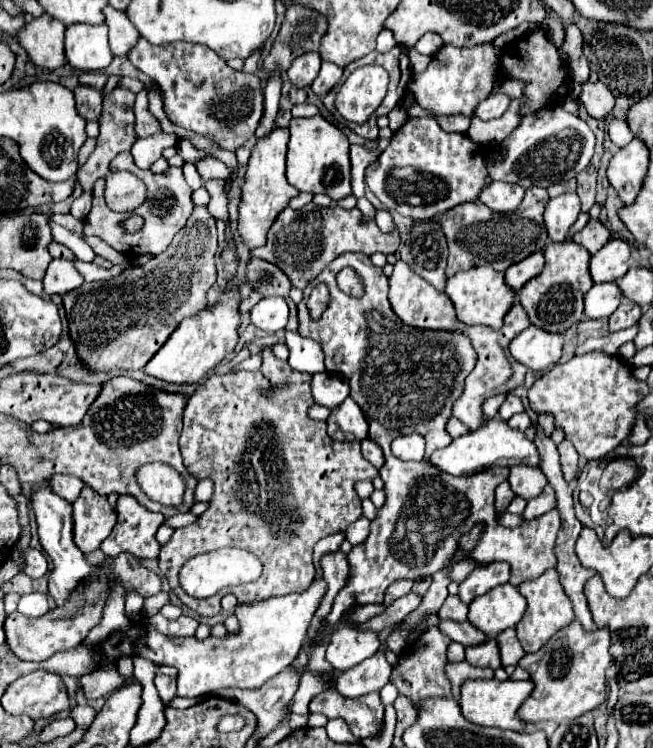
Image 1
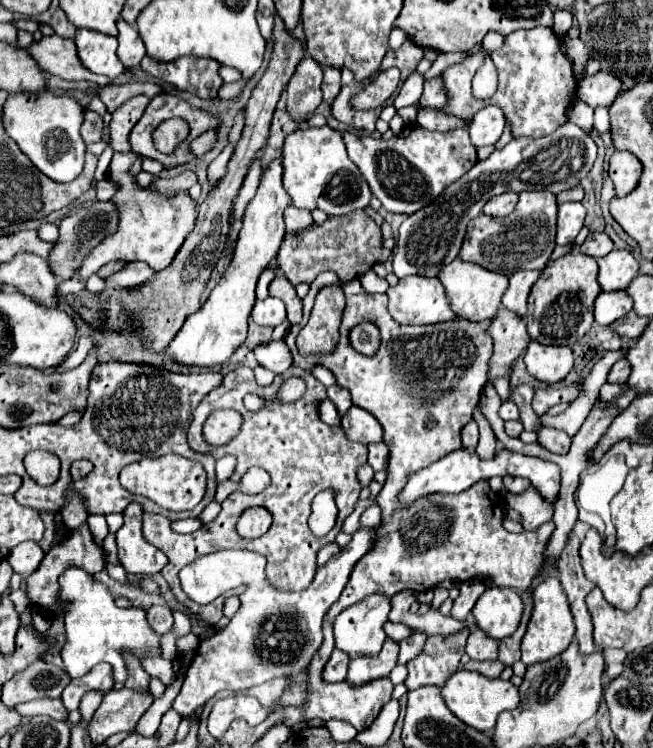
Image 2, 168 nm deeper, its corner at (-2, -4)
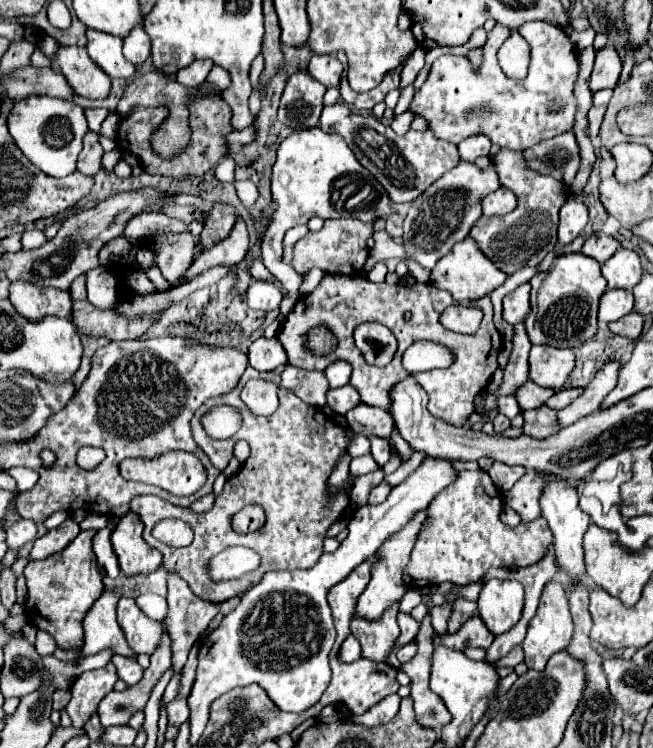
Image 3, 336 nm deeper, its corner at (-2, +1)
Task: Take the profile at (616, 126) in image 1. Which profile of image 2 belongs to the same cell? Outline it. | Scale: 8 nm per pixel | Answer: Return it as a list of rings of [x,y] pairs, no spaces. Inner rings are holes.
[[[596,108],[594,110],[594,128],[604,134],[604,132],[610,132],[610,114],[606,108]]]

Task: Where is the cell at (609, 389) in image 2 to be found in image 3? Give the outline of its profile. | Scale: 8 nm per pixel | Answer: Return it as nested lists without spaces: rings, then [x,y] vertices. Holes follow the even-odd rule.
[[[571,388],[571,389],[562,389],[562,391],[556,391],[548,401],[546,401],[546,405],[550,407],[550,409],[554,409],[554,411],[558,411],[558,409],[564,409],[566,405],[570,405],[572,403],[572,399],[576,399],[580,393],[583,393],[583,388]]]

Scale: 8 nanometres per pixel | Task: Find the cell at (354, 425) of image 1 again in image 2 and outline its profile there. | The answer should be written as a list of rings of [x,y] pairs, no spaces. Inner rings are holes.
[[[352,406],[342,416],[342,428],[352,442],[370,444],[370,442],[382,440],[382,426],[378,424],[378,420],[370,412],[366,412],[358,406]]]

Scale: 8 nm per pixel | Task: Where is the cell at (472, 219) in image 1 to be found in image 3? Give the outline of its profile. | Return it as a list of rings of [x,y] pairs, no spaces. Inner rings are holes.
[[[500,149],[492,157],[492,163],[496,167],[496,173],[500,175],[500,181],[504,181],[504,185],[510,187],[518,197],[518,207],[502,217],[480,217],[470,231],[470,237],[476,239],[480,251],[484,251],[484,255],[494,261],[500,271],[510,275],[514,271],[520,271],[522,267],[538,265],[554,249],[558,211],[568,199],[568,187],[560,185],[560,181],[556,181],[554,177],[544,177],[540,173],[534,173],[534,169],[528,169],[520,151]]]

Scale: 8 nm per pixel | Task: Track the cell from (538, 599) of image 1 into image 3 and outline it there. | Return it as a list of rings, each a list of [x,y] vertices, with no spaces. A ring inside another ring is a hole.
[[[550,581],[544,591],[542,591],[542,599],[540,599],[540,605],[538,605],[538,611],[534,615],[534,619],[530,621],[528,625],[528,633],[526,633],[526,639],[522,643],[522,649],[524,649],[524,661],[528,665],[528,669],[534,669],[534,671],[544,671],[546,667],[546,661],[558,653],[558,651],[564,651],[568,647],[568,641],[572,639],[572,617],[570,617],[570,611],[568,611],[568,599],[566,599],[566,591],[564,587],[558,583],[558,581]]]

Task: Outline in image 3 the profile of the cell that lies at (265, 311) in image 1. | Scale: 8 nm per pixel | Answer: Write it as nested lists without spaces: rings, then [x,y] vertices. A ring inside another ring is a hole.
[[[252,281],[246,291],[246,303],[250,309],[274,311],[280,307],[282,291],[270,281]]]

